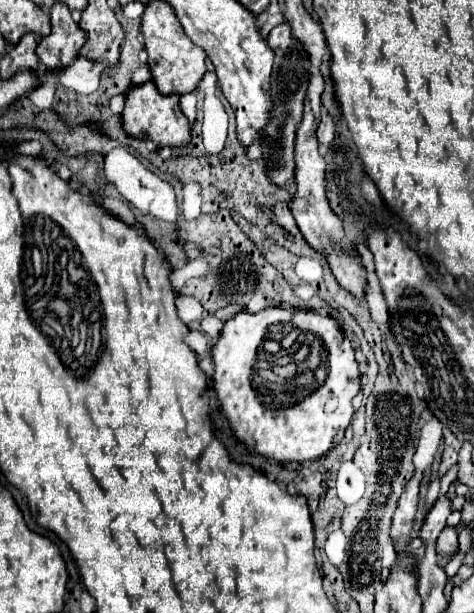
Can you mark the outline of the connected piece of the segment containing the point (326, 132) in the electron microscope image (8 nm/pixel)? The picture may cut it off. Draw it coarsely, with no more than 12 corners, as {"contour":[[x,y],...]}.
{"contour":[[324,114],[318,126],[318,142],[330,148],[334,140],[334,120]]}

